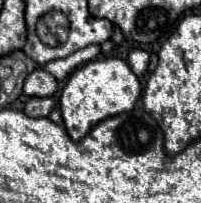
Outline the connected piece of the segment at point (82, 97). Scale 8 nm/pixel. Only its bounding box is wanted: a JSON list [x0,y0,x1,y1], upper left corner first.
[60,58,142,140]

